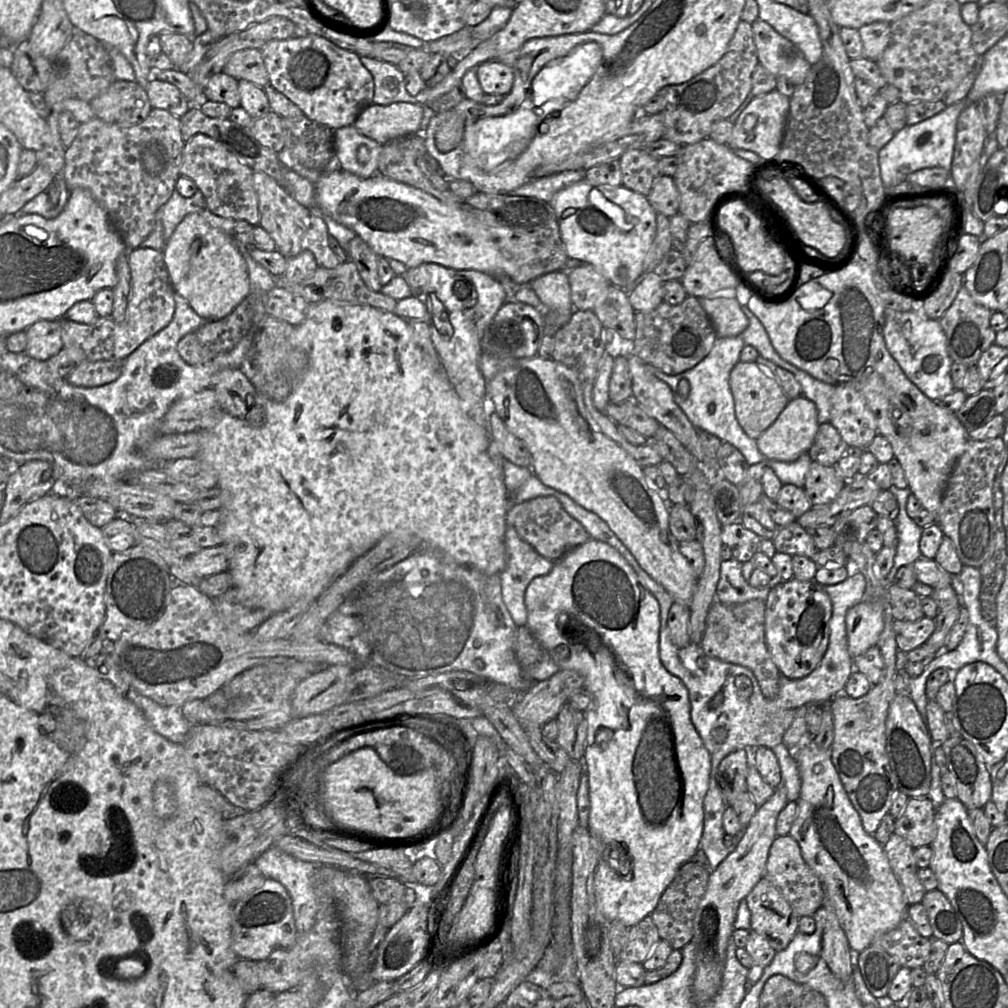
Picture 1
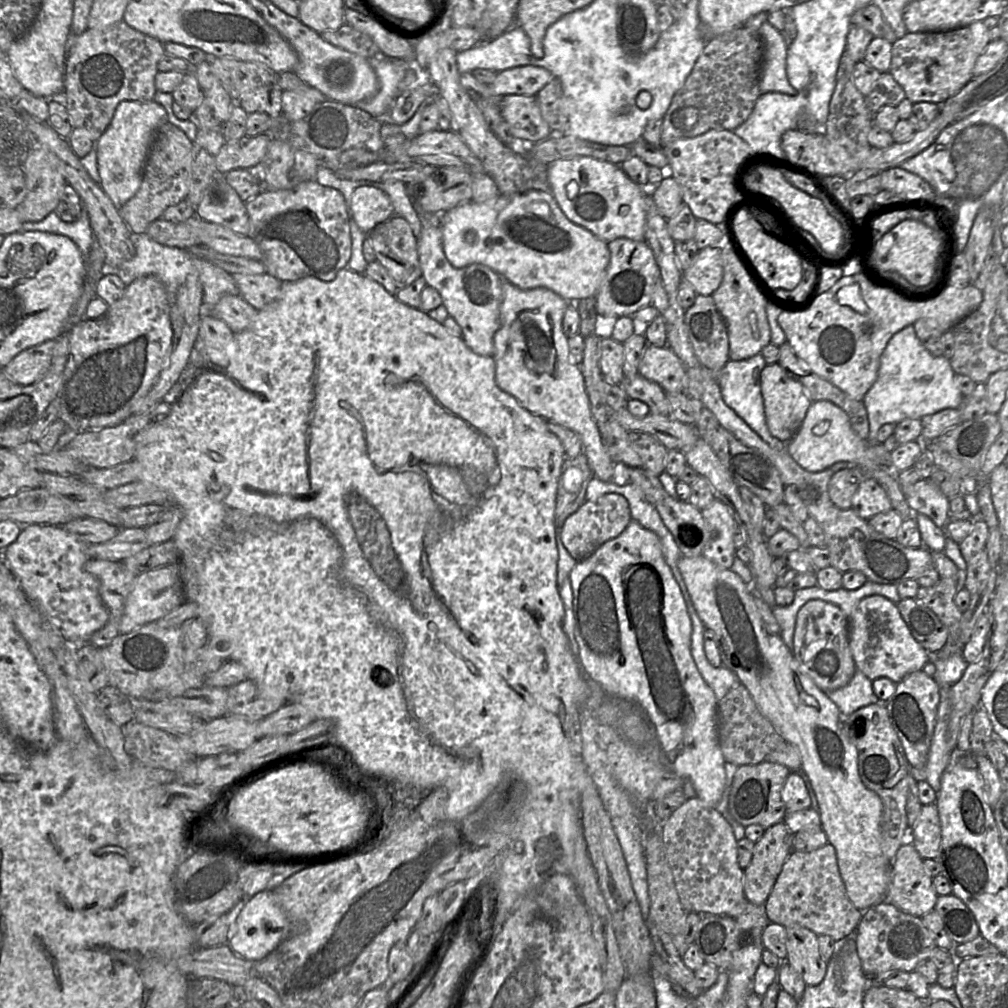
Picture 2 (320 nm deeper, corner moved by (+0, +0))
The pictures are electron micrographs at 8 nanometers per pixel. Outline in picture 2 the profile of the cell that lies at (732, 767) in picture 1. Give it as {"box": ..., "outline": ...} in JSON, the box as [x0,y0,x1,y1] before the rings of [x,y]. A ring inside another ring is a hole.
{"box":[728,762,790,828],"outline":[[[773,762],[739,766],[734,775],[728,803],[733,818],[744,827],[757,824],[768,828],[783,822],[788,810],[782,801],[781,791],[790,772],[786,766]]]}

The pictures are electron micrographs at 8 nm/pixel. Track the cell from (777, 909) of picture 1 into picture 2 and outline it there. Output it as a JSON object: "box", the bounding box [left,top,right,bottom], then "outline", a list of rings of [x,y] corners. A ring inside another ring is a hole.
{"box":[786,926,827,986],"outline":[[[799,926],[786,927],[786,962],[802,977],[807,986],[819,985],[827,971],[827,962],[819,952],[817,935]]]}

